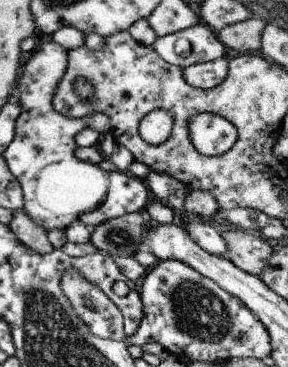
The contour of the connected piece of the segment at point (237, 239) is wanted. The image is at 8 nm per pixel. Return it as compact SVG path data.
M243 229L219 233L227 247L226 257L237 267L258 276L272 248L257 232Z

